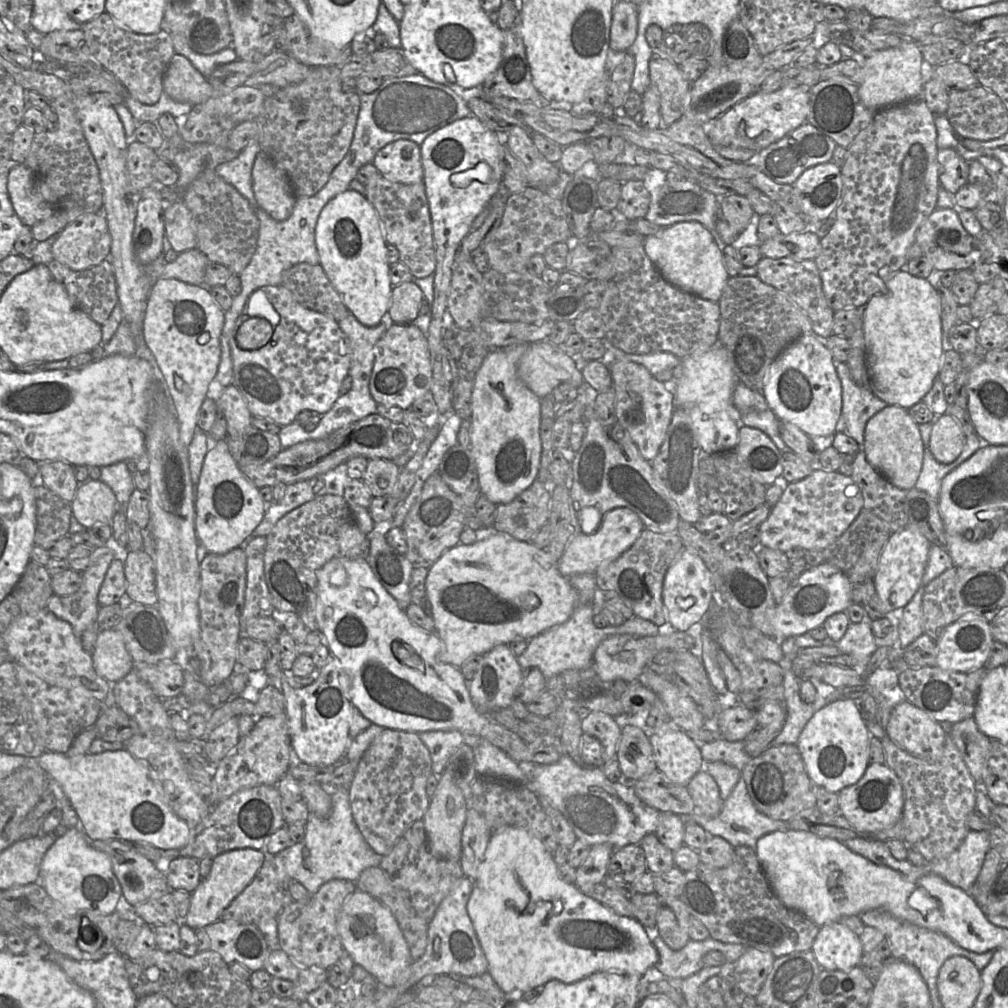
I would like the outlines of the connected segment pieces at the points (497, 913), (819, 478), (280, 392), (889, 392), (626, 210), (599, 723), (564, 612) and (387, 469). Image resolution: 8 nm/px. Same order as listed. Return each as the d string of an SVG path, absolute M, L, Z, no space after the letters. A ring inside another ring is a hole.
M506 827L493 832L478 868L467 912L487 960L488 972L510 1000L520 1000L523 992L554 979L573 983L609 972L642 977L651 972L659 959L657 949L637 919L616 914L582 893L575 884L562 881L553 854L522 828Z
M815 468L802 480L788 483L770 516L760 525L760 546L781 552L799 547L824 550L853 523L863 509L861 489L851 476Z
M281 285L259 288L249 296L242 314L232 329L229 346L233 364L233 385L245 399L249 412L253 417L273 420L281 427L291 424L303 410L320 415L328 412L340 396L339 389L342 381L349 375L352 358L348 338L338 322L330 316L303 307L290 291ZM250 317L265 318L274 327L270 341L258 350L243 350L236 341L239 327Z
M907 271L894 273L885 292L873 295L865 305L863 331L874 394L888 405L907 410L922 401L938 378L945 352L940 298L930 282Z
M627 181L622 183L621 198L616 210L628 221L645 218L650 202L651 193L643 181Z
M602 712L584 713L581 727L583 733L598 739L604 747L604 765L616 758L621 727L614 717Z
M492 535L471 545L458 544L447 550L428 569L425 581L427 597L432 605L435 633L442 641L439 661L460 669L471 656L483 655L498 644L514 640L530 640L545 630L564 623L577 603L577 591L557 568L557 562L546 551L530 541L508 535Z
M369 459L362 481L373 497L391 495L397 484L400 470L391 460Z

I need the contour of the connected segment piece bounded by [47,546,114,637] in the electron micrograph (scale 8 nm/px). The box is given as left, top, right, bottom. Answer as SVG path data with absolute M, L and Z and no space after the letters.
M106 546L93 549L87 569L82 572L82 583L79 590L69 596L52 595L47 603L47 609L60 620L68 622L77 637L81 637L82 633L90 626L96 625L99 611L98 594L104 581L106 572L114 560L114 554L111 549Z

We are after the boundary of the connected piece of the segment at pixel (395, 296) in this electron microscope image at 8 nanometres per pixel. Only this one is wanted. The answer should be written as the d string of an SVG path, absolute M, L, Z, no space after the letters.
M413 281L394 286L388 310L393 324L413 324L423 298L423 292Z

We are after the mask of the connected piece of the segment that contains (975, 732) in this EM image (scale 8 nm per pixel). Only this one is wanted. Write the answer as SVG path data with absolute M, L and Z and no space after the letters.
M973 717L954 723L949 736L961 753L973 780L982 782L992 740L978 729Z

